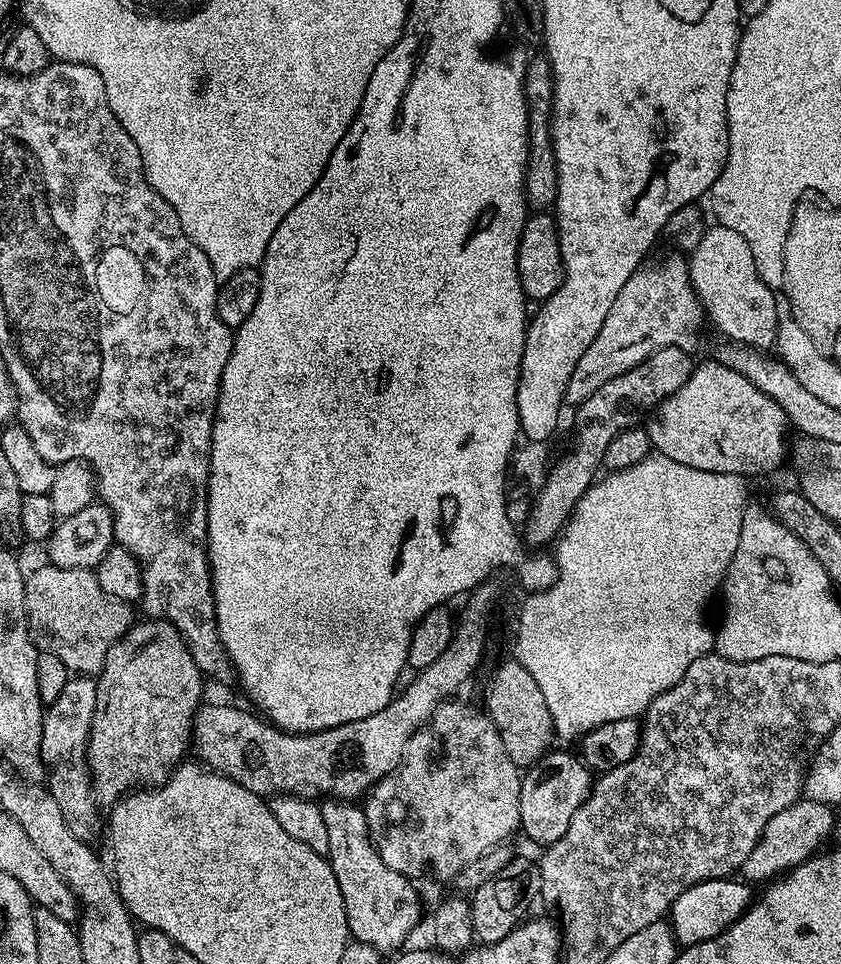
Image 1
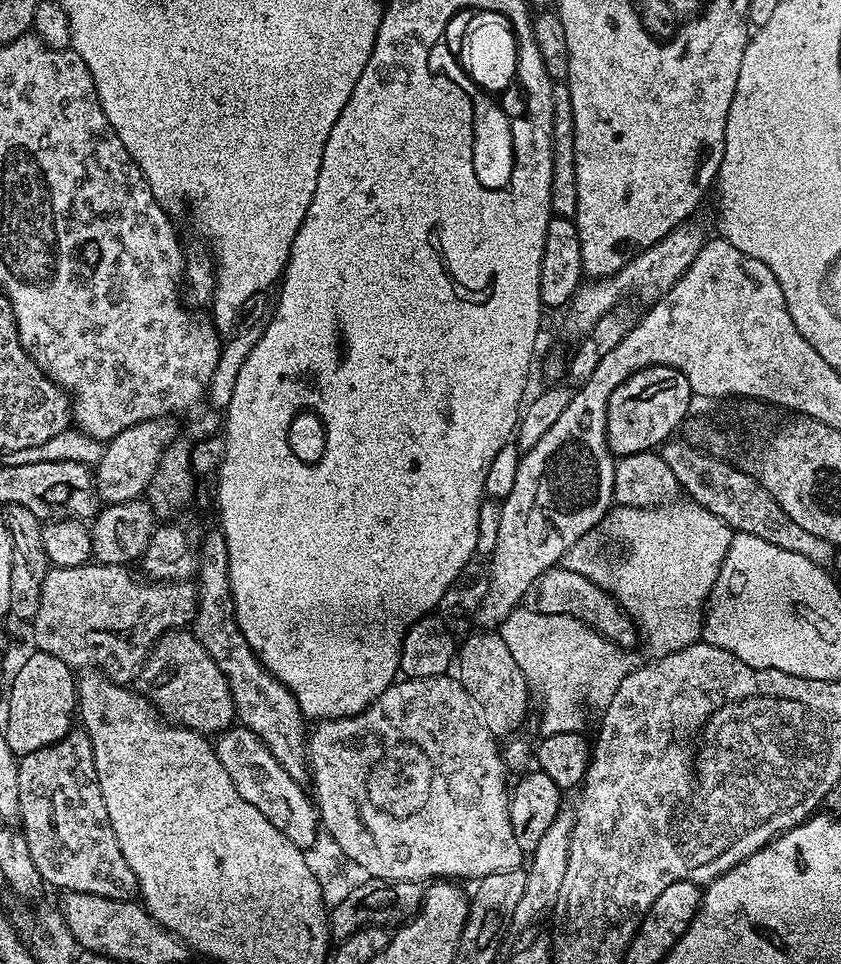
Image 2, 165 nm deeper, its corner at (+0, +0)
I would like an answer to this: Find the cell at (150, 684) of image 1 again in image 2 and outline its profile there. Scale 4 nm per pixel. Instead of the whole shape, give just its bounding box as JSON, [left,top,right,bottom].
[135,630,236,734]

